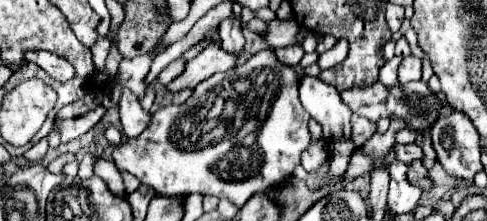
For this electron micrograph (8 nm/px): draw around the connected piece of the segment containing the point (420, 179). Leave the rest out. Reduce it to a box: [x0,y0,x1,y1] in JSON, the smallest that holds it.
[407,162,433,192]

